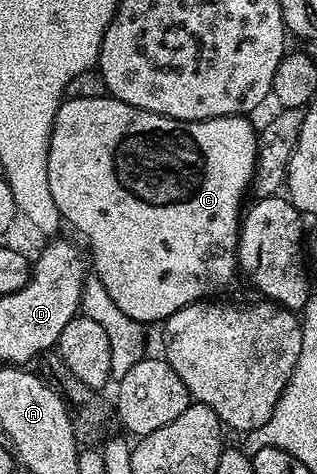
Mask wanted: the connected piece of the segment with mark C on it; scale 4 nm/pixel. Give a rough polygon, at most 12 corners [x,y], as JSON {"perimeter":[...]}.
{"perimeter":[[65,97],[48,175],[163,323],[238,277],[251,117]]}

